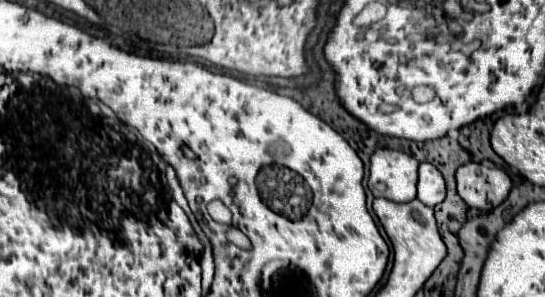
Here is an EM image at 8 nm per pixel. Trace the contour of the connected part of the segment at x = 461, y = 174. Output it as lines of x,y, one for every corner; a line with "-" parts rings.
466,163
456,169
456,189
468,207
490,211
508,197
512,181
498,167

